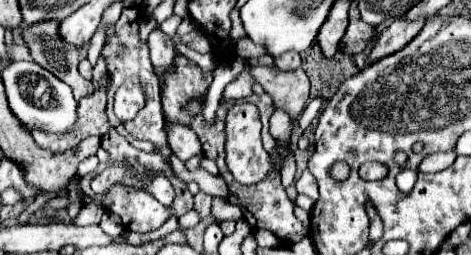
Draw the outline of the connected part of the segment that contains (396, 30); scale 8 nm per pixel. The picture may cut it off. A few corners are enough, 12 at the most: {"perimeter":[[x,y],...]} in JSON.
{"perimeter":[[393,20],[381,32],[369,56],[375,62],[401,50],[423,28],[417,22]]}

